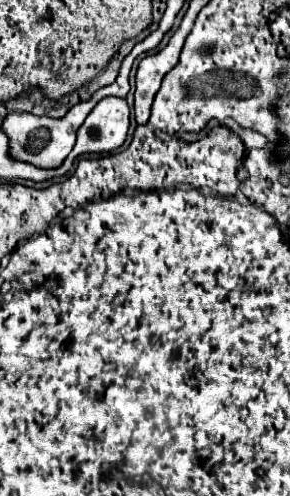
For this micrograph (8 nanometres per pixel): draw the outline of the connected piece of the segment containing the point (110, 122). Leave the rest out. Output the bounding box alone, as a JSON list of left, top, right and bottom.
[77,97,129,157]

